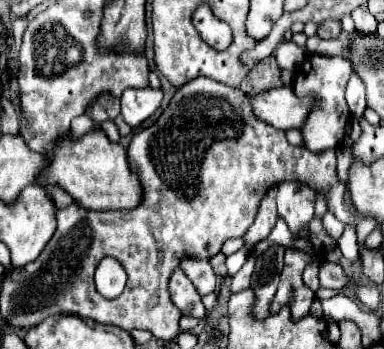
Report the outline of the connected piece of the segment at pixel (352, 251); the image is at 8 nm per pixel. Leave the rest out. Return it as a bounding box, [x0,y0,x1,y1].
[337,226,359,262]

